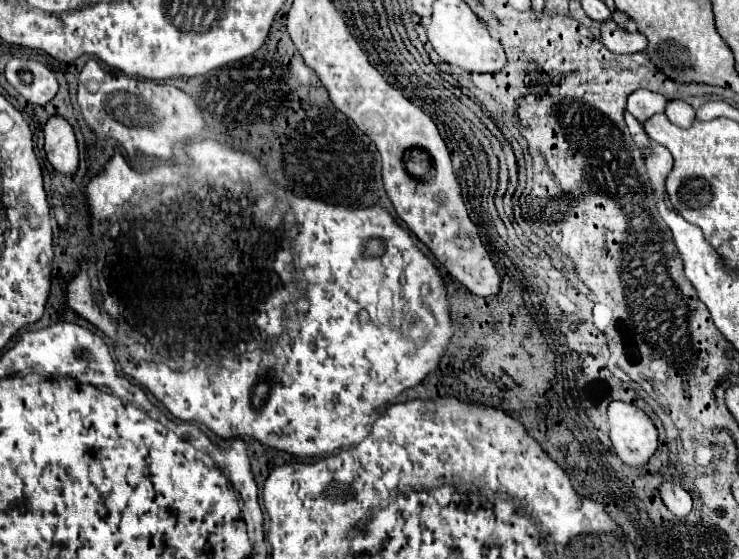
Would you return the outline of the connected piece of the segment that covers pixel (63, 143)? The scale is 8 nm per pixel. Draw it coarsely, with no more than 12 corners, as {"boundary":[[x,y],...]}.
{"boundary":[[62,116],[44,124],[46,158],[56,172],[74,174],[78,146]]}

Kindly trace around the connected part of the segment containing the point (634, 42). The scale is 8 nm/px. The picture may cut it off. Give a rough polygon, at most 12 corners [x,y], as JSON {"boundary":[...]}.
{"boundary":[[602,22],[600,38],[616,54],[634,54],[646,48],[640,32]]}

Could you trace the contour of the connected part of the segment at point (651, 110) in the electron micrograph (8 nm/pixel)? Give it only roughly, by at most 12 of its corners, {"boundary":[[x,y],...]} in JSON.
{"boundary":[[636,90],[628,98],[628,112],[640,124],[664,112],[664,96]]}

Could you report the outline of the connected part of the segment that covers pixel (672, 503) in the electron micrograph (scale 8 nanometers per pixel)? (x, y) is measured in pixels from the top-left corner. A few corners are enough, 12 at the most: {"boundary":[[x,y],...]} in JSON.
{"boundary":[[660,484],[660,496],[676,516],[688,516],[692,496],[680,484]]}

